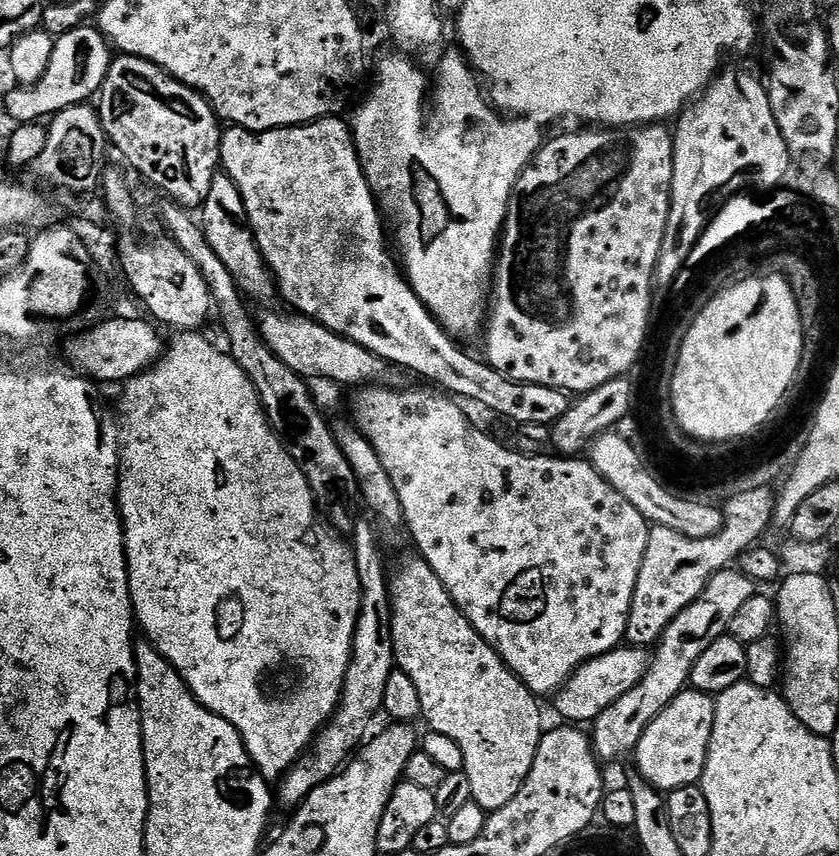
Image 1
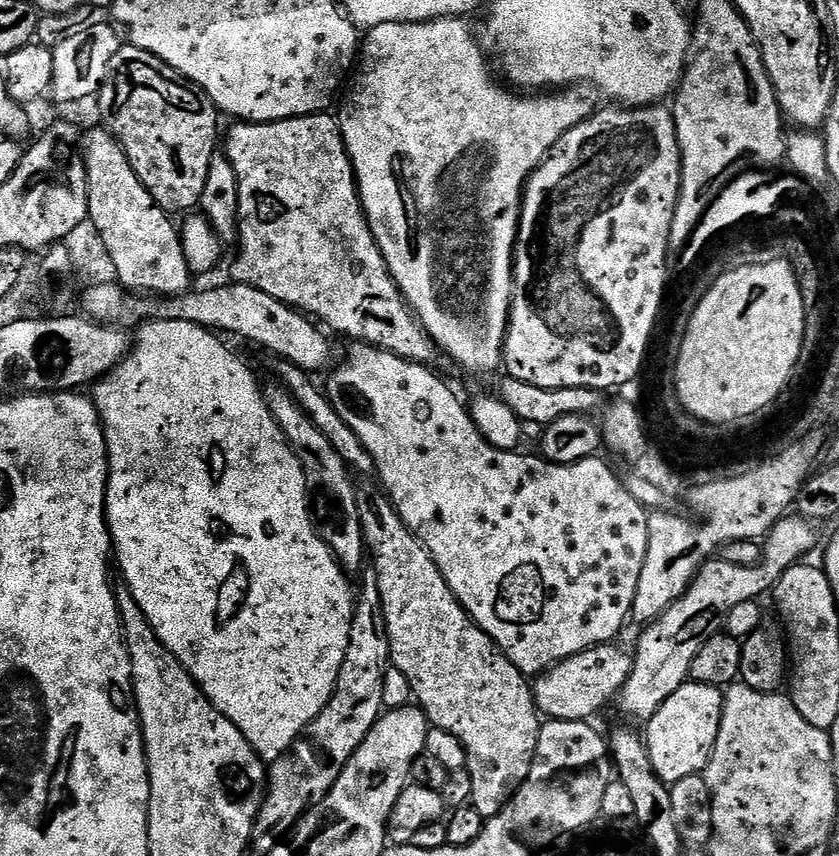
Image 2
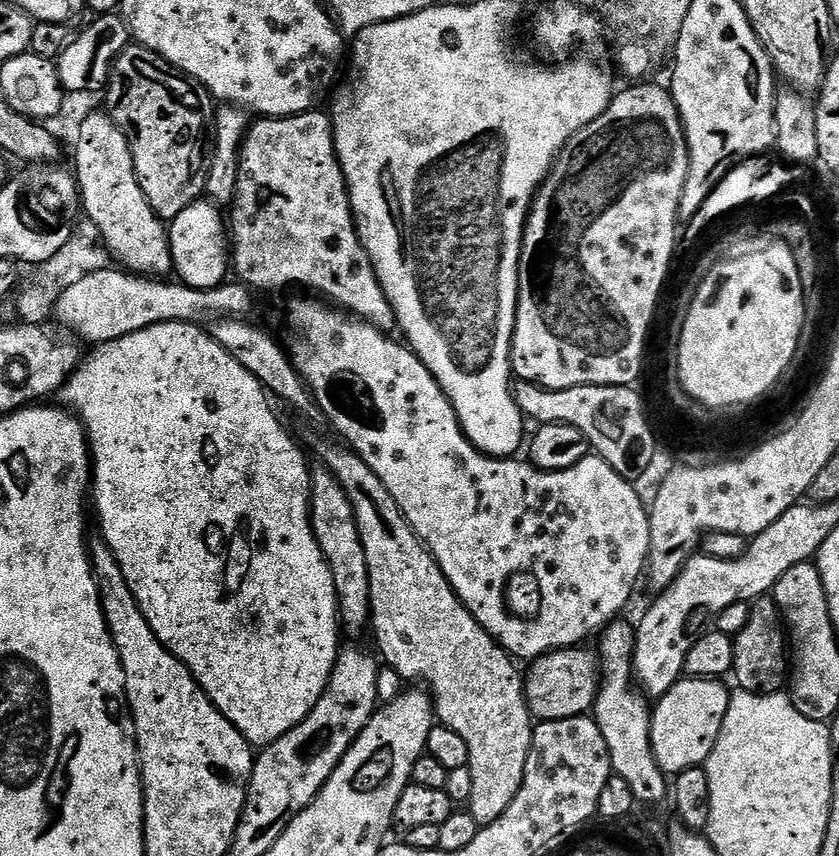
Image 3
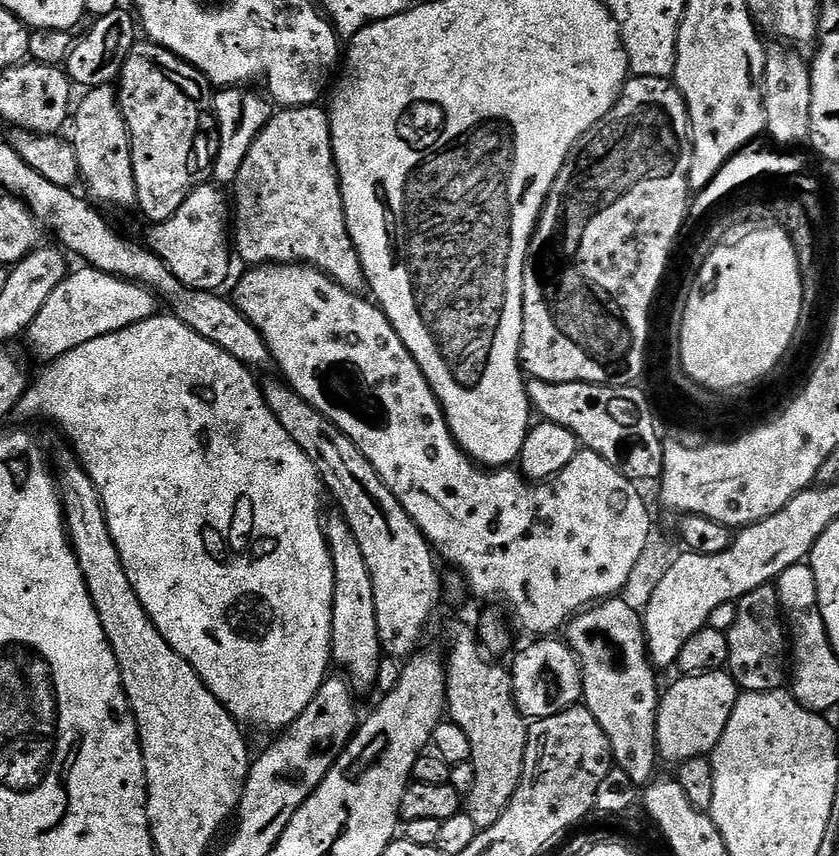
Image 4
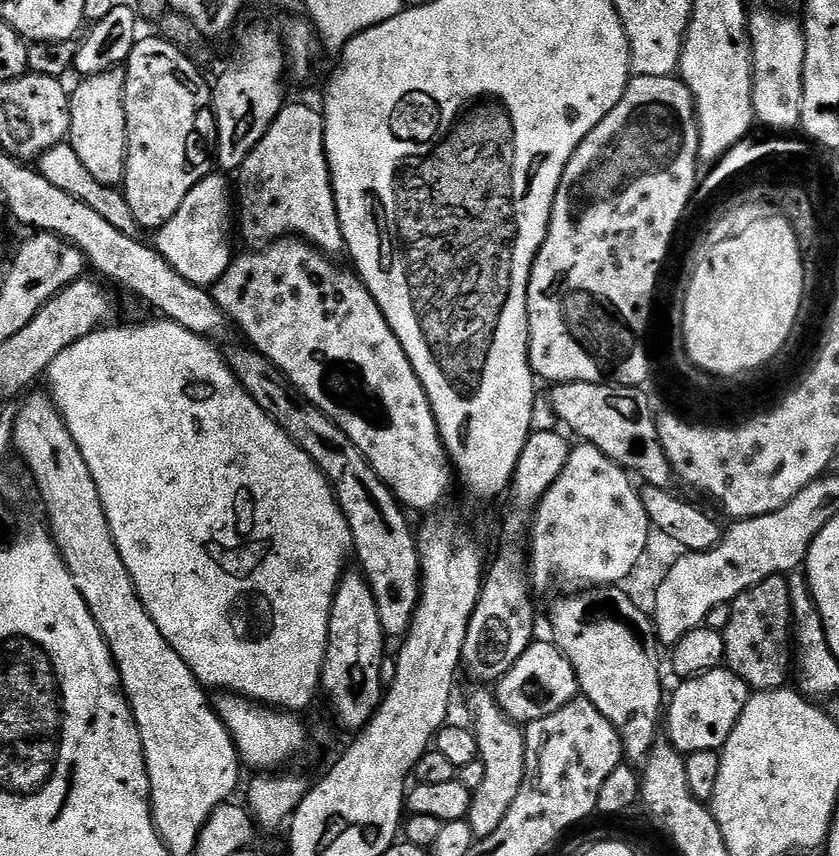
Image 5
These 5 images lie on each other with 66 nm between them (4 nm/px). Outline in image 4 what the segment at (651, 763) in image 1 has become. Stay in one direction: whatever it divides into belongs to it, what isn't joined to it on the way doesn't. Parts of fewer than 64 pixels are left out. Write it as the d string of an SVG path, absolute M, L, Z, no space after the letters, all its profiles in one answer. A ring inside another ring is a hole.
M727 671L711 672L710 674L702 674L701 676L680 676L676 678L676 681L672 685L663 689L660 697L660 709L658 710L658 718L656 719L656 747L658 749L658 756L661 761L669 760L672 766L678 766L684 760L690 758L698 758L699 756L708 756L716 747L718 742L722 738L722 734L726 730L726 722L730 722L732 712L736 708L738 698L742 695L742 689L739 684L736 683L736 679L733 678Z

